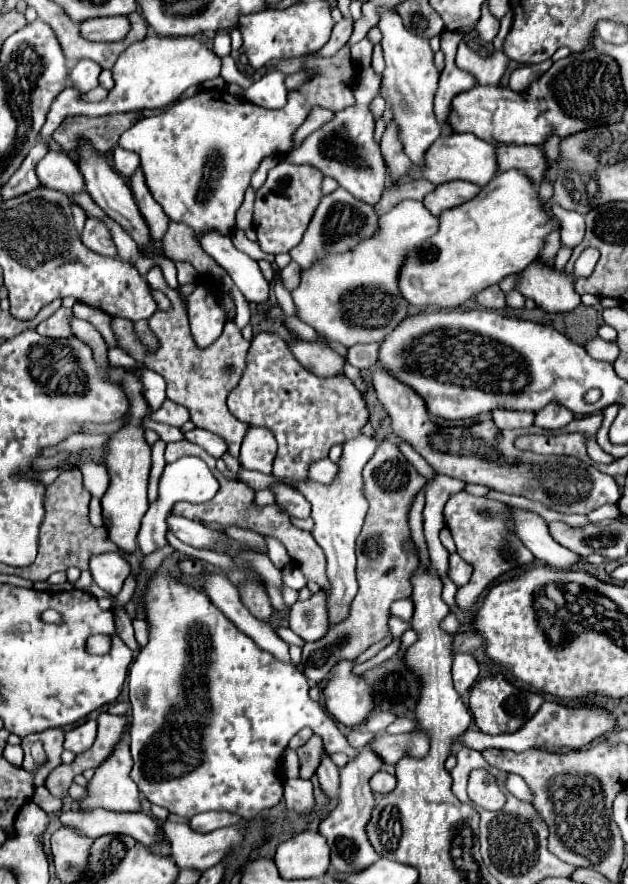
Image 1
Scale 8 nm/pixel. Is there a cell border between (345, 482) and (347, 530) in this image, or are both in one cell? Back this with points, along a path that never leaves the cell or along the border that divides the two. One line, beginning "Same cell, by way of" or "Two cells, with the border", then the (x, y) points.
Same cell, by way of (349, 506)

